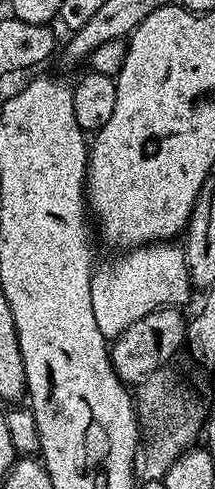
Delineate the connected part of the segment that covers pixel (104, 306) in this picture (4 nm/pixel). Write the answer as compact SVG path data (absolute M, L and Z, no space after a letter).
M175 242L141 244L124 251L105 268L98 267L91 277L91 301L93 315L97 318L97 330L108 338L121 335L137 318L145 318L158 308L183 306L193 293L191 276L187 273L187 254Z

